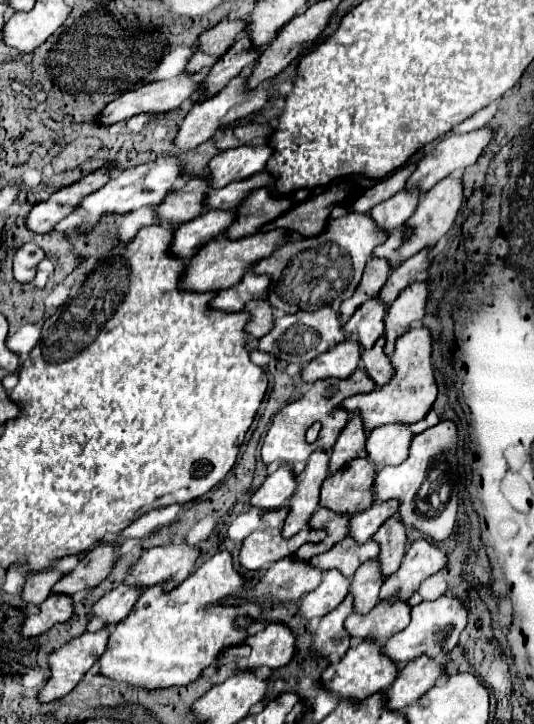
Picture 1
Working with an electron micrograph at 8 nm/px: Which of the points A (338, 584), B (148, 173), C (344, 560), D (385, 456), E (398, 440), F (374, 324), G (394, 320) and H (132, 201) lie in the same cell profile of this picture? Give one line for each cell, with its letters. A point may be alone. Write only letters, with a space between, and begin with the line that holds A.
A
B H
C
D E
F
G

